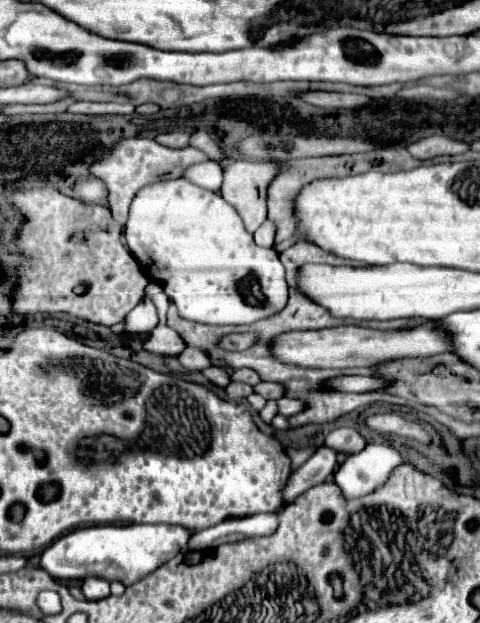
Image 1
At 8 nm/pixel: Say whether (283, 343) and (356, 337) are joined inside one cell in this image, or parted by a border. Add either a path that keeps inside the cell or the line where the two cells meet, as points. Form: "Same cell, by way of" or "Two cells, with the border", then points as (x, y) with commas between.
Same cell, by way of (290, 354), (351, 344)

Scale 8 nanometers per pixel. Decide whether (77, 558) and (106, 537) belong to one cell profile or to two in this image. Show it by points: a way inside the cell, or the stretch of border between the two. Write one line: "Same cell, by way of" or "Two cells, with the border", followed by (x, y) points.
Same cell, by way of (91, 550)

